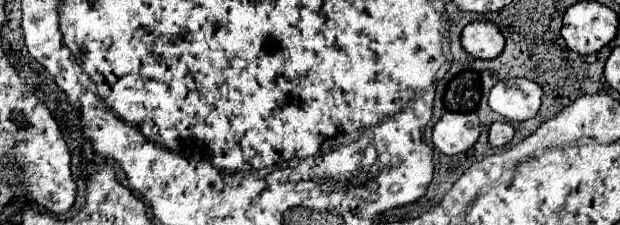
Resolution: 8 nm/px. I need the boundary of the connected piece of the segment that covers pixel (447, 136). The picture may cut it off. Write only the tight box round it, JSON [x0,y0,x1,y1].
[432,112,480,156]

